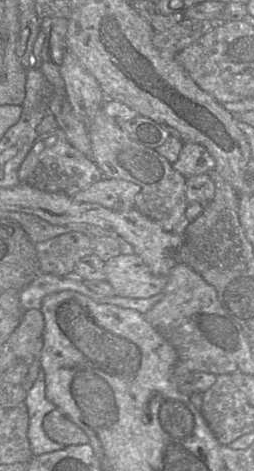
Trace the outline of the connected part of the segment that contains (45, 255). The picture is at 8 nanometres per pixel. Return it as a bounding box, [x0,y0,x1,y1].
[35,232,93,277]

